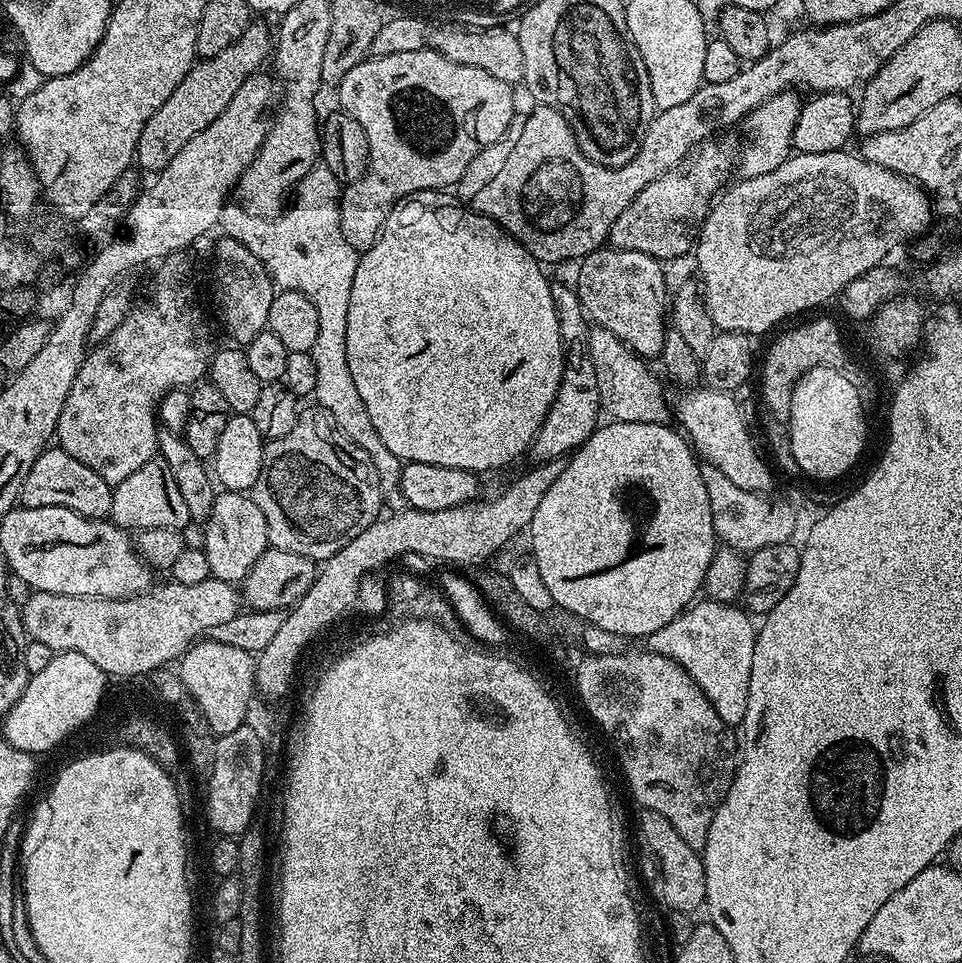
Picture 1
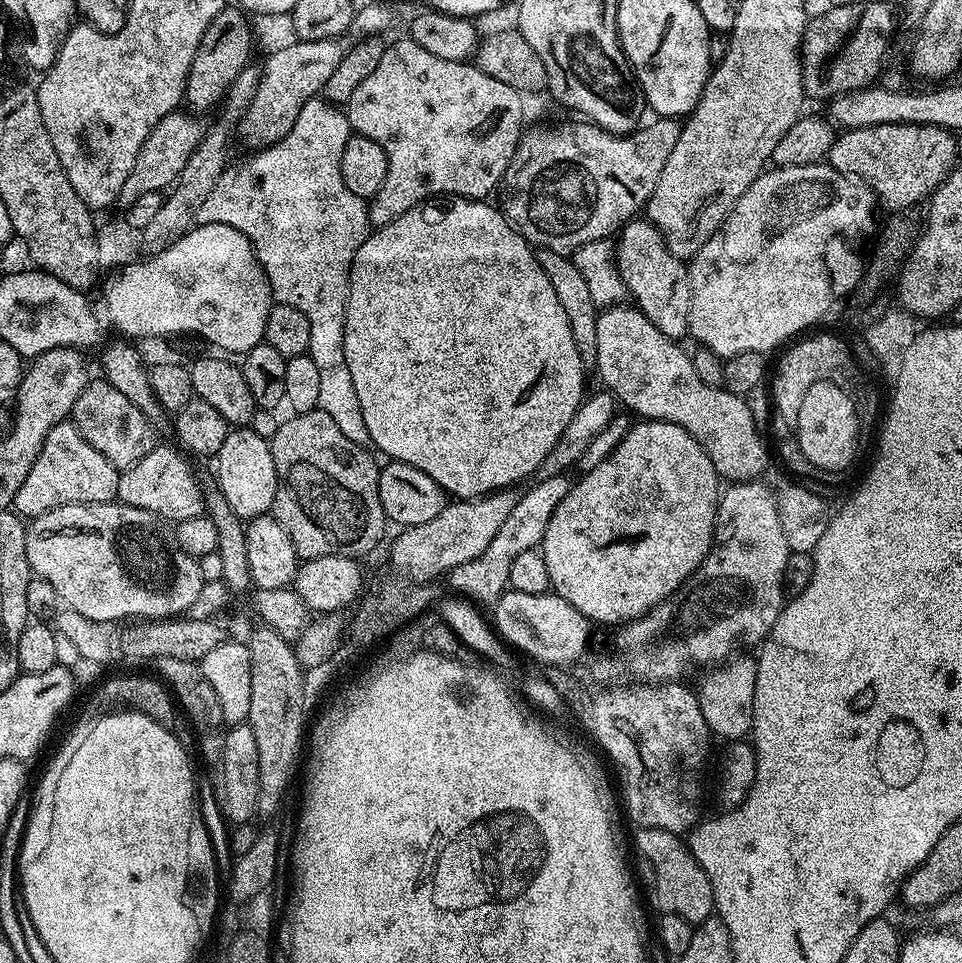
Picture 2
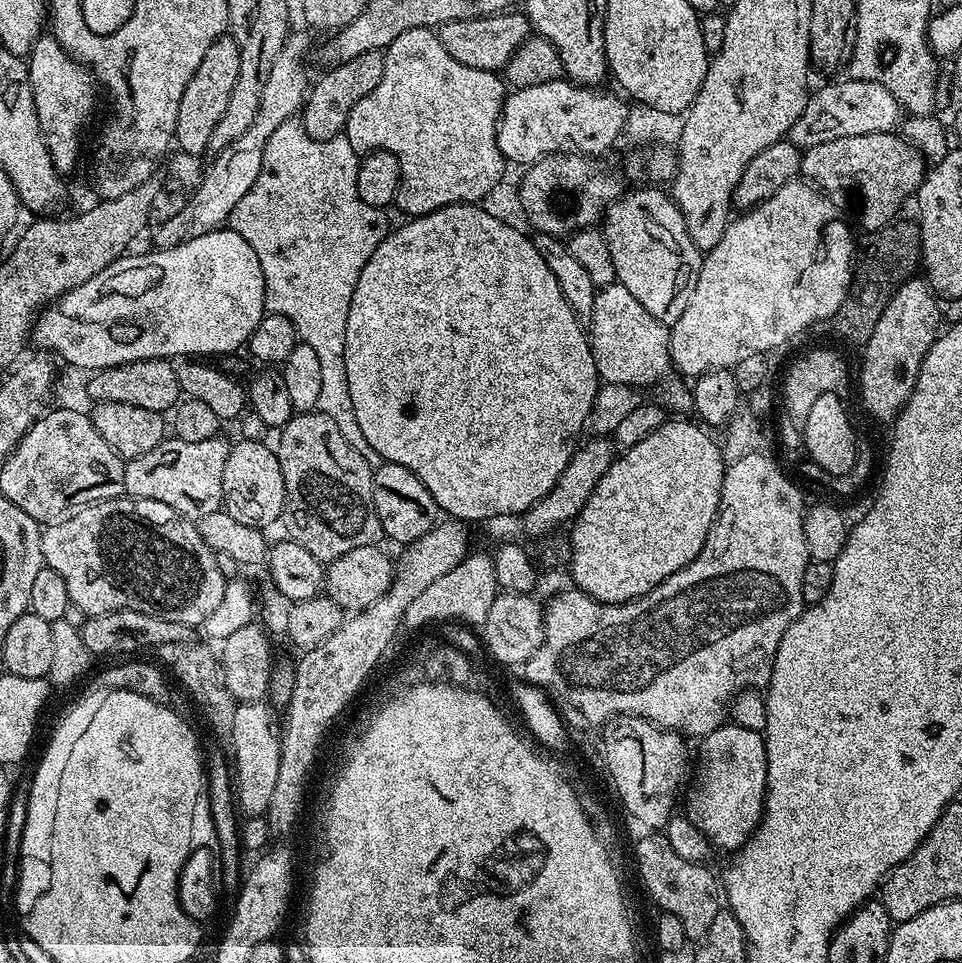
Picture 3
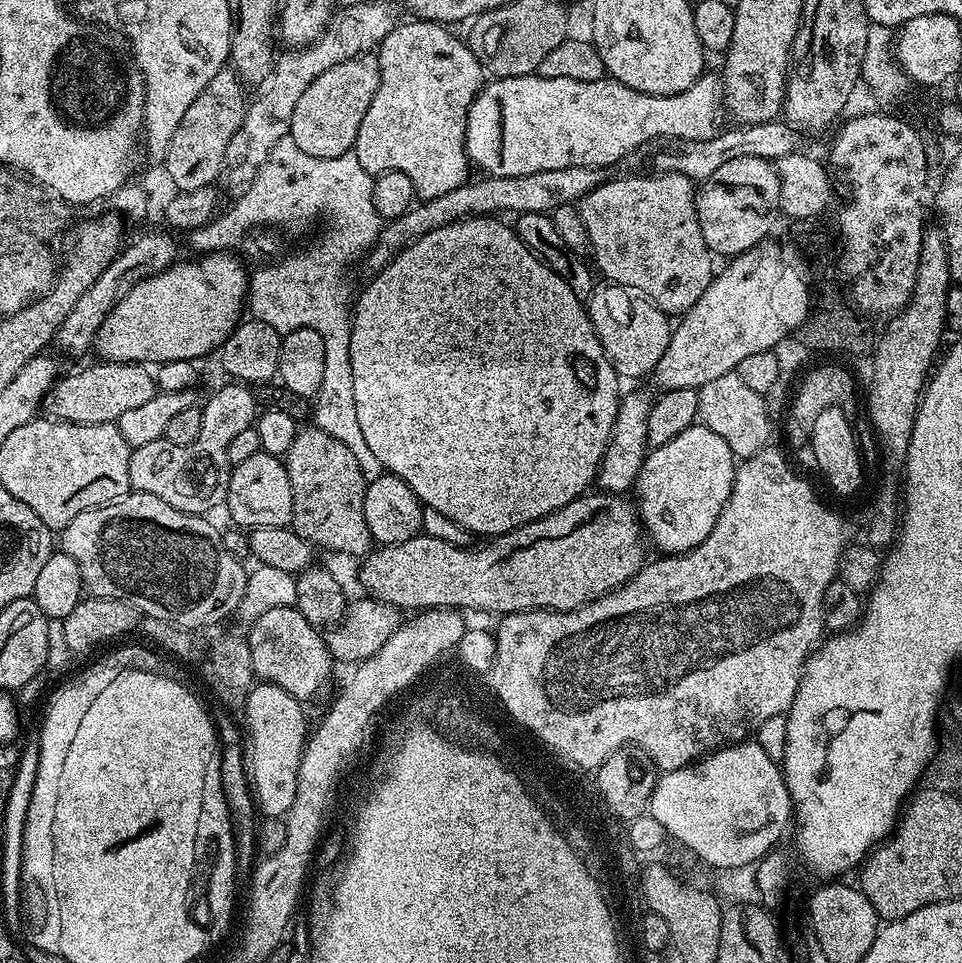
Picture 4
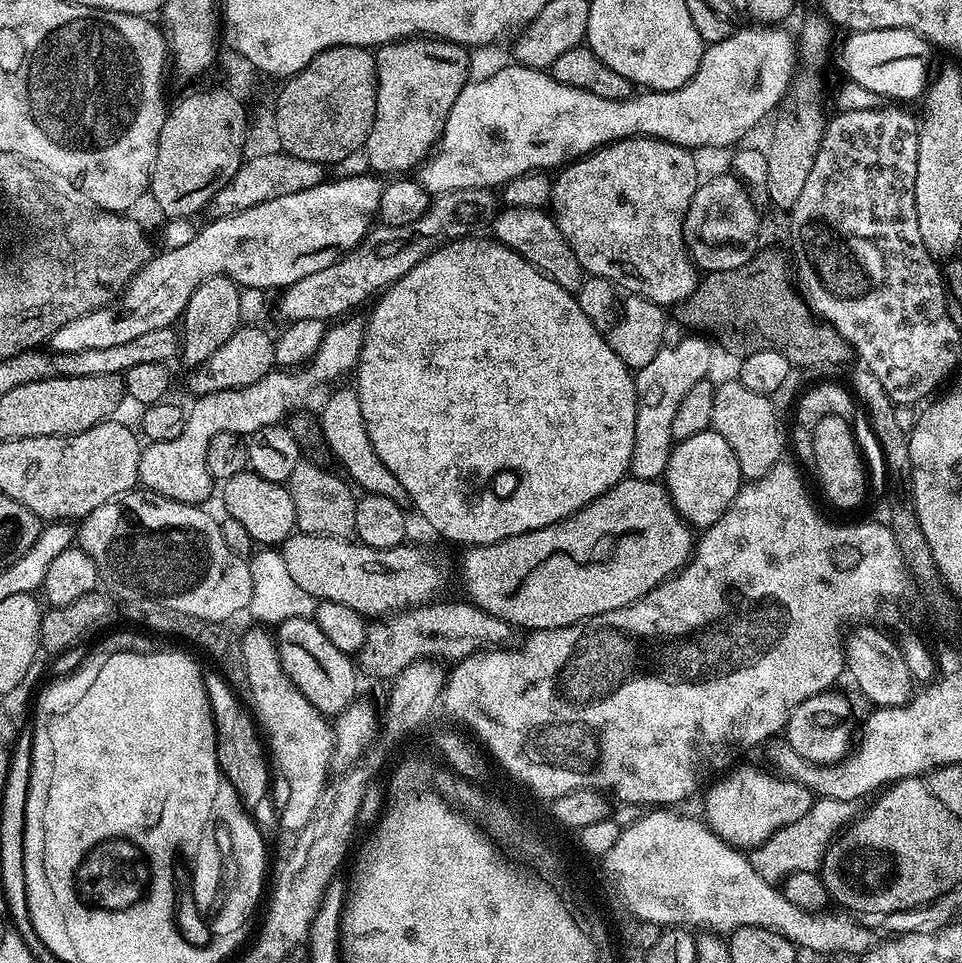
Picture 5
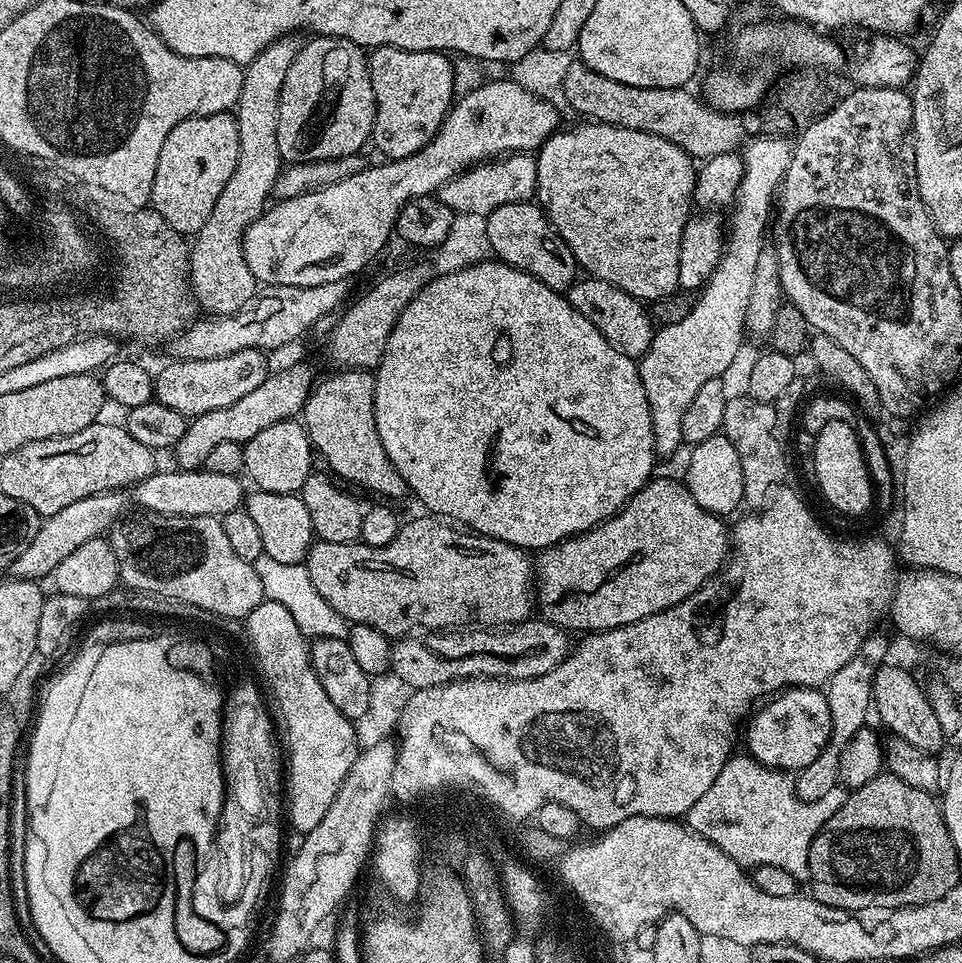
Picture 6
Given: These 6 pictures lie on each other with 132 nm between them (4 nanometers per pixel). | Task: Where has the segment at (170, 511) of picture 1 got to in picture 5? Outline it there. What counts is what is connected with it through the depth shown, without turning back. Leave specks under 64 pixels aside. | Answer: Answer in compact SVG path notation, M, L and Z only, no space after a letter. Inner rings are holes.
M341 319L325 331L315 358L308 361L303 370L273 370L250 386L218 390L214 394L195 397L191 401L193 404L188 412L186 426L178 438L170 438L170 442L151 442L141 451L139 483L147 491L156 492L159 496L183 504L203 505L203 500L211 498L214 487L212 475L206 466L206 450L210 447L210 438L219 432L236 432L247 437L262 426L279 424L287 412L302 407L308 392L314 391L319 384L336 380L343 372L351 373L360 360L366 327L363 319L352 319Z

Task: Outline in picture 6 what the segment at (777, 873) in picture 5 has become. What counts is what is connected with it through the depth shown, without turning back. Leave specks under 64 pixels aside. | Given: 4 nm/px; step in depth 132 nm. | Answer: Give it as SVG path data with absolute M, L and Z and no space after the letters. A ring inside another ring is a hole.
M736 754L729 757L714 784L684 818L687 827L718 846L741 867L774 866L800 878L807 871L814 838L845 804L846 796L847 791L837 786L821 800L807 803L796 795L789 773L767 767L750 754Z

